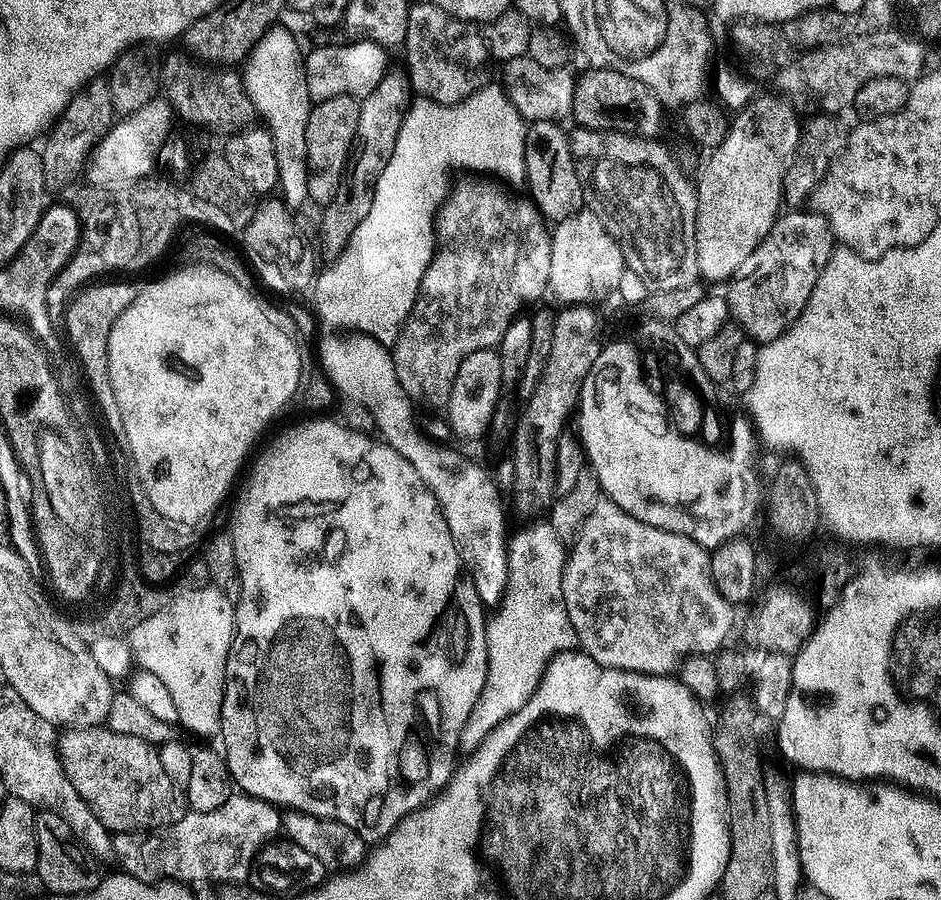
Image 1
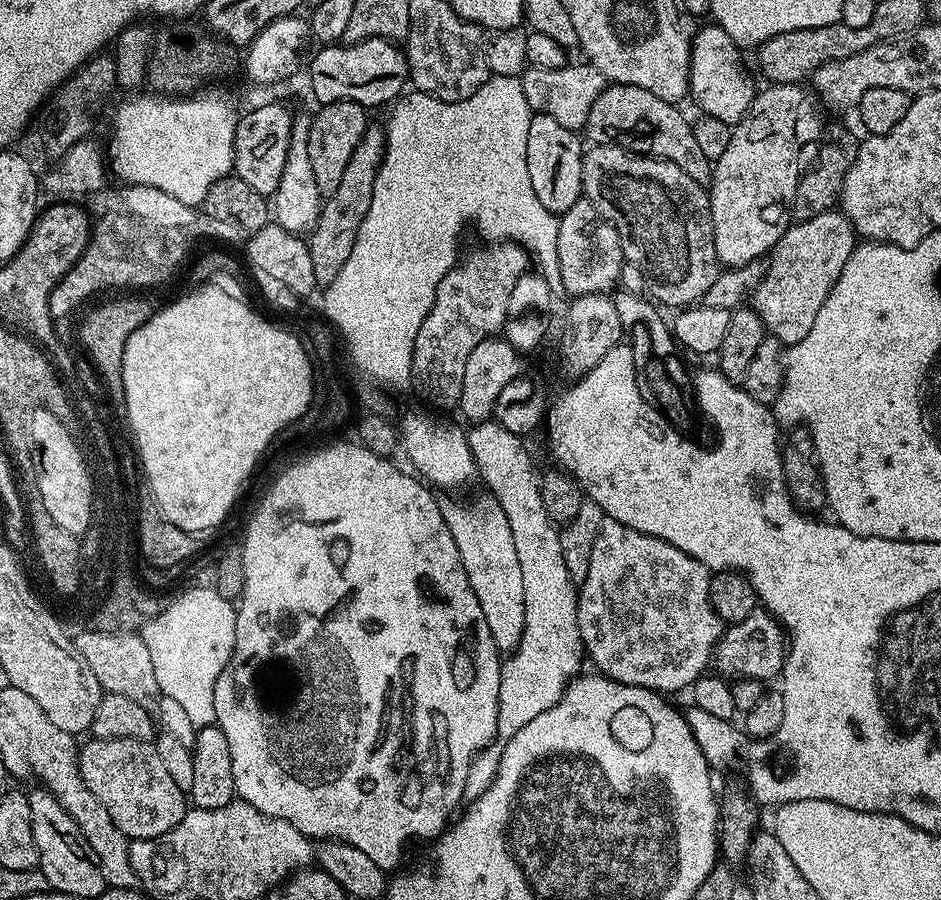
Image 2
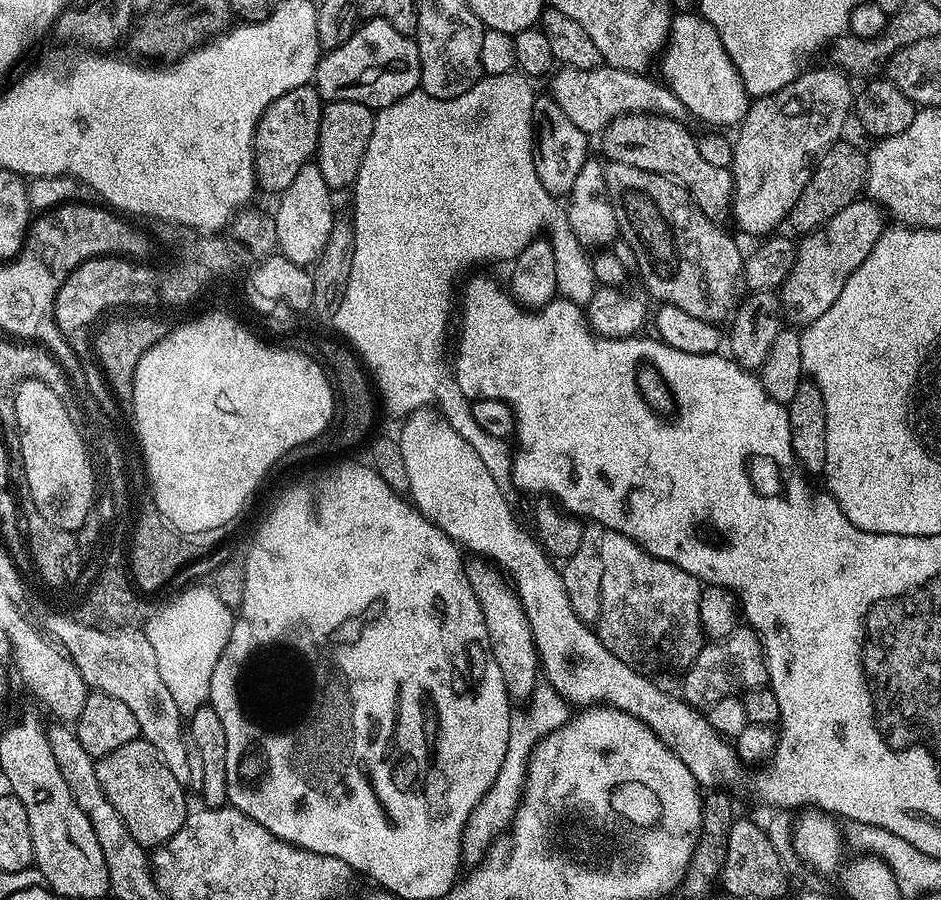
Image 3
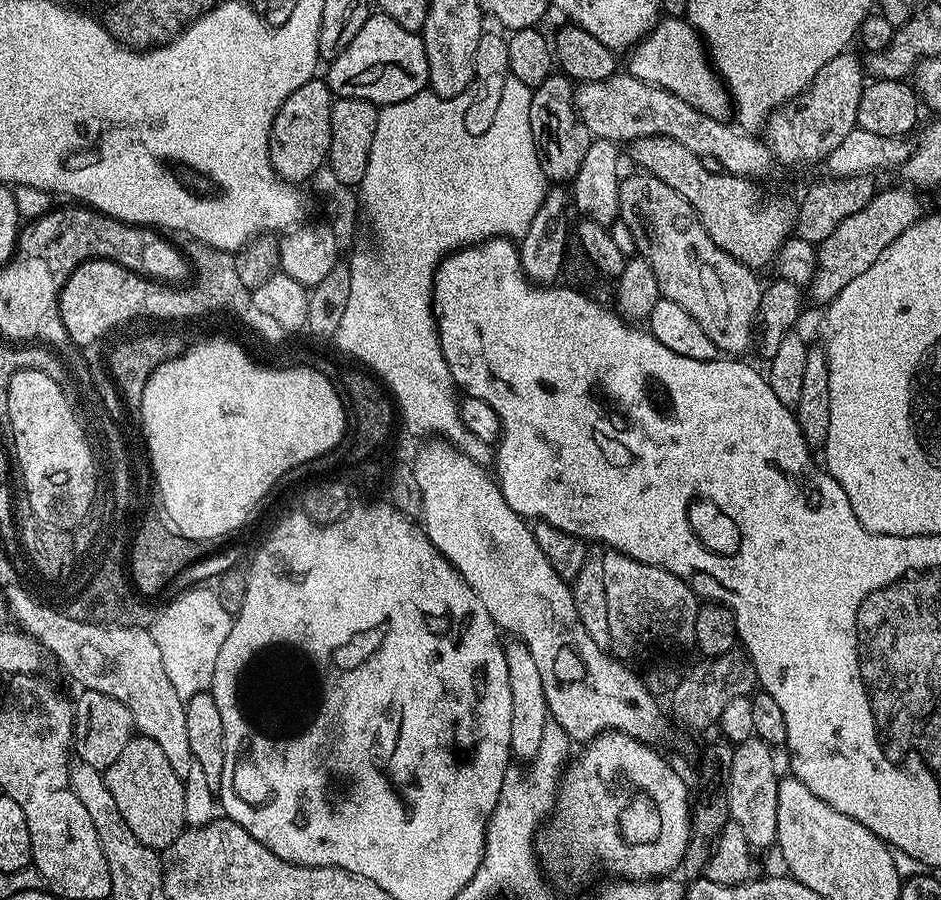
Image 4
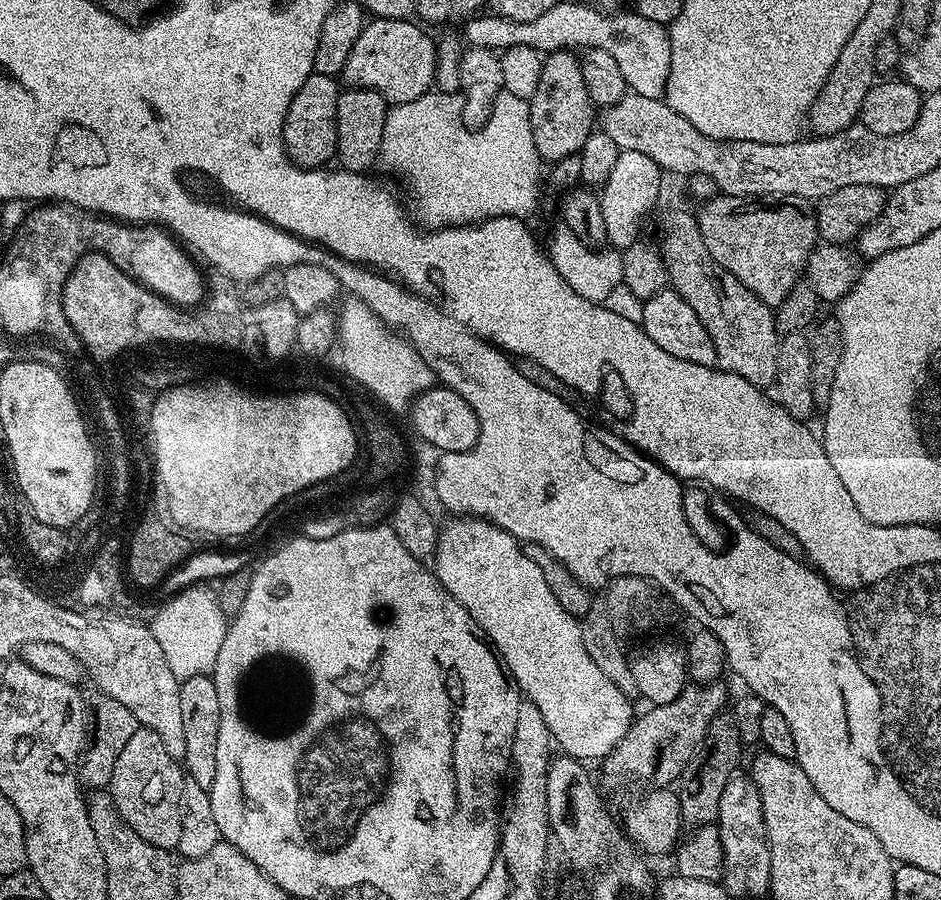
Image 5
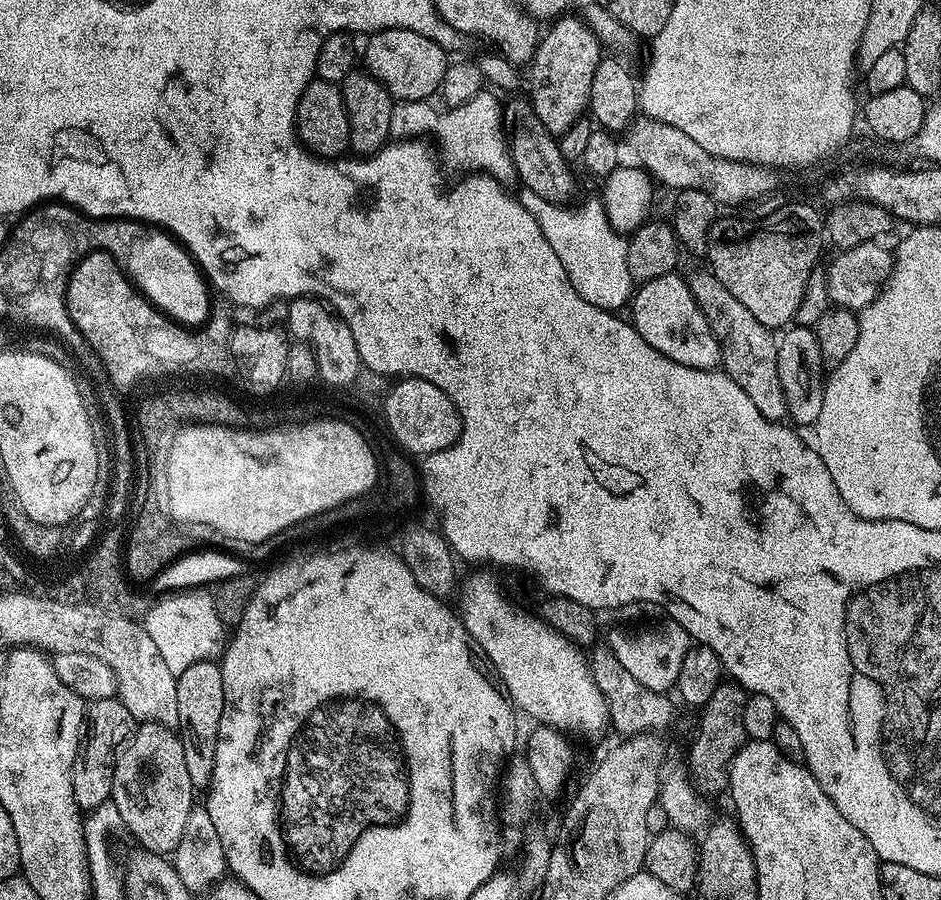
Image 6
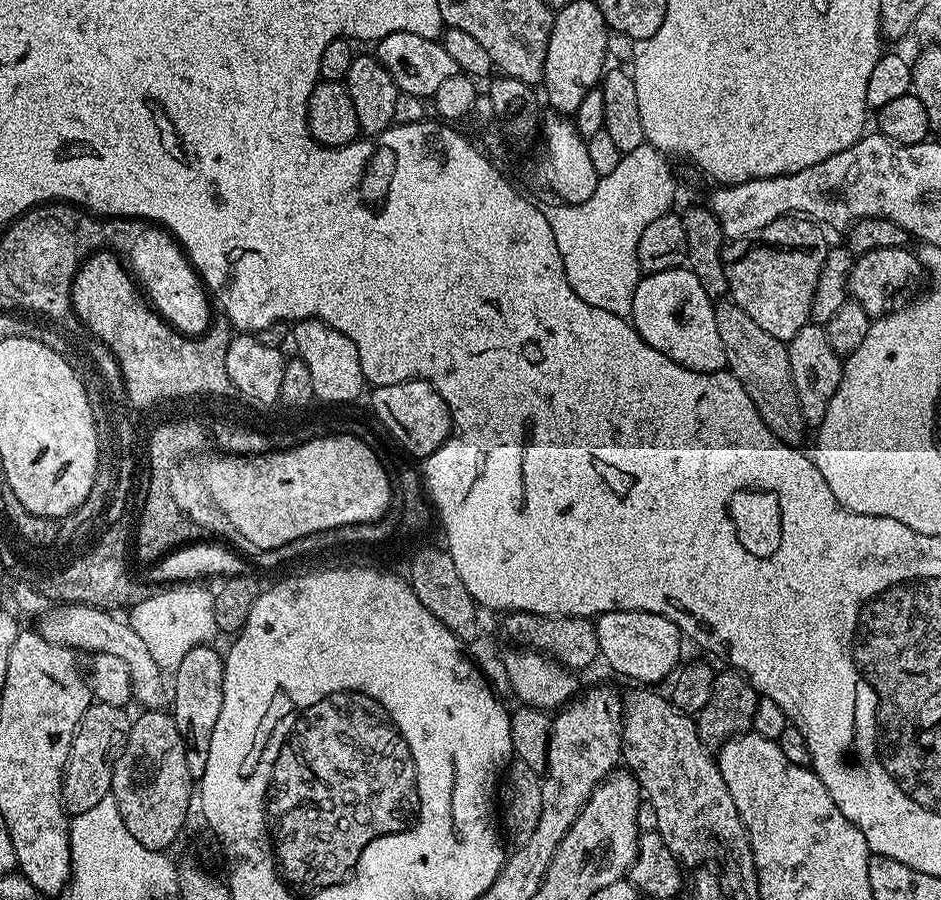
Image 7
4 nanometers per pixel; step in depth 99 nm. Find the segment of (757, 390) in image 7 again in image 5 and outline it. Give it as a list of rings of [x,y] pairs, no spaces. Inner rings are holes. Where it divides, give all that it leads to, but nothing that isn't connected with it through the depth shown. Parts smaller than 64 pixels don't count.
[[[676,212],[664,224],[664,241],[659,241],[658,247],[668,267],[668,279],[673,292],[686,302],[690,302],[690,310],[702,318],[702,326],[706,326],[706,334],[716,347],[716,367],[724,372],[733,372],[746,382],[750,382],[758,389],[768,390],[775,385],[778,374],[778,350],[780,349],[780,336],[776,330],[776,318],[773,309],[763,304],[754,293],[746,290],[734,274],[730,274],[718,262],[714,262],[714,254],[706,250],[706,242],[702,238],[699,219],[688,212]]]

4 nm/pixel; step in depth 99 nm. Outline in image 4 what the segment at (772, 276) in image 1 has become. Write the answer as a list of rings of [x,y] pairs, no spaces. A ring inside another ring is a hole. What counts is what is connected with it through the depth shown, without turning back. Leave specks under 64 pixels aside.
[[[903,187],[877,191],[870,202],[866,202],[866,206],[858,210],[858,214],[850,214],[850,218],[846,218],[846,222],[842,222],[838,230],[830,234],[830,238],[818,245],[816,270],[810,291],[821,306],[831,304],[835,296],[842,294],[842,290],[846,290],[846,286],[850,286],[850,282],[858,278],[858,274],[863,274],[865,270],[870,270],[870,266],[874,266],[878,254],[882,254],[882,250],[886,250],[886,246],[894,242],[894,238],[906,234],[906,230],[910,230],[910,226],[921,219],[920,200],[916,197],[919,195],[911,187]]]

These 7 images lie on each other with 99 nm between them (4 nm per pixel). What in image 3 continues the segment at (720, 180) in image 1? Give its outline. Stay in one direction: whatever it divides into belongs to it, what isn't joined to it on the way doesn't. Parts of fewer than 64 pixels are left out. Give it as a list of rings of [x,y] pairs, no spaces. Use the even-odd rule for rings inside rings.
[[[835,66],[828,68],[812,68],[801,71],[782,90],[769,96],[753,99],[748,106],[748,113],[738,125],[736,138],[732,145],[732,201],[730,216],[748,236],[767,237],[775,233],[779,224],[787,221],[794,202],[798,202],[798,194],[806,186],[810,175],[810,161],[819,157],[831,144],[837,143],[844,132],[844,123],[850,120],[854,108],[854,88],[851,88],[849,77]]]

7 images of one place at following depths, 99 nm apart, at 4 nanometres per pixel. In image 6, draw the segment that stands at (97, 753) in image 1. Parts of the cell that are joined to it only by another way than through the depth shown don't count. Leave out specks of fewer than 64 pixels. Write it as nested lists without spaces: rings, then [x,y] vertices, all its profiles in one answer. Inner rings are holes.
[[[141,723],[133,732],[131,740],[124,745],[116,757],[114,782],[112,783],[112,798],[110,803],[118,806],[120,824],[128,827],[130,835],[136,839],[139,847],[147,852],[157,852],[167,857],[172,854],[181,841],[182,829],[194,805],[194,789],[190,782],[190,774],[186,770],[186,757],[182,755],[182,742],[179,735],[165,724]]]

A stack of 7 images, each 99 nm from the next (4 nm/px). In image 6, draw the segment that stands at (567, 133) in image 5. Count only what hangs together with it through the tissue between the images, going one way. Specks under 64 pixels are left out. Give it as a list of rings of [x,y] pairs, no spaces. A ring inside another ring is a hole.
[[[565,14],[559,17],[549,27],[553,28],[545,36],[543,33],[539,37],[536,52],[530,61],[530,69],[532,68],[530,103],[532,109],[534,114],[538,114],[538,118],[542,118],[542,126],[546,126],[546,130],[550,130],[557,138],[566,130],[570,130],[570,126],[574,126],[574,122],[581,120],[589,111],[590,82],[594,82],[594,70],[598,70],[598,62],[602,59],[602,45],[599,38],[593,34],[592,28],[584,23],[583,19],[572,15]]]

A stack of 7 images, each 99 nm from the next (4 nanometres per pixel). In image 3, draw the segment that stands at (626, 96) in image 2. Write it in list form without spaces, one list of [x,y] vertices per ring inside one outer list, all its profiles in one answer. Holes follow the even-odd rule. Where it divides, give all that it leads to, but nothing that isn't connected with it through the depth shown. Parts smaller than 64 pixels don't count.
[[[627,112],[609,121],[599,133],[598,140],[611,163],[638,166],[638,170],[668,176],[688,189],[702,214],[720,218],[723,212],[725,215],[729,211],[732,201],[732,173],[728,168],[706,162],[699,154],[697,137],[691,136],[680,123],[679,119],[660,116],[656,112]]]

